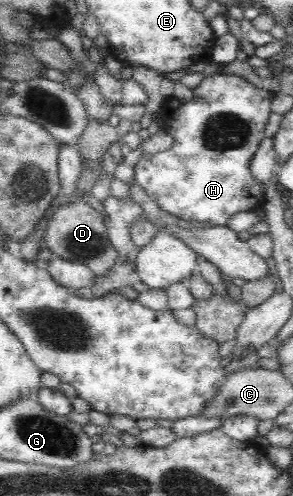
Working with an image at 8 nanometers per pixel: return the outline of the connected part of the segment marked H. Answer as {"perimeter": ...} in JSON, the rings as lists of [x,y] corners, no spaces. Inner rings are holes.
{"perimeter":[[[216,73],[211,77],[202,79],[193,91],[195,92],[195,96],[197,96],[195,101],[181,103],[182,106],[180,106],[180,108],[172,110],[172,116],[166,116],[163,118],[165,126],[164,132],[174,137],[174,144],[172,145],[172,148],[153,155],[142,153],[139,161],[134,167],[135,184],[138,184],[138,186],[146,192],[146,196],[150,196],[152,200],[156,200],[156,204],[159,204],[162,210],[166,210],[166,212],[170,212],[170,214],[174,214],[174,216],[179,216],[180,218],[191,222],[211,222],[216,226],[226,226],[230,218],[232,218],[232,216],[234,216],[237,212],[250,211],[252,208],[259,206],[263,202],[265,193],[264,187],[262,187],[262,185],[258,185],[258,183],[254,181],[254,177],[252,177],[250,169],[248,169],[248,164],[250,164],[250,159],[252,158],[256,148],[258,148],[260,140],[262,140],[262,137],[264,136],[264,128],[273,112],[273,92],[256,88],[256,86],[252,85],[252,83],[248,83],[248,81],[238,76]]]}

